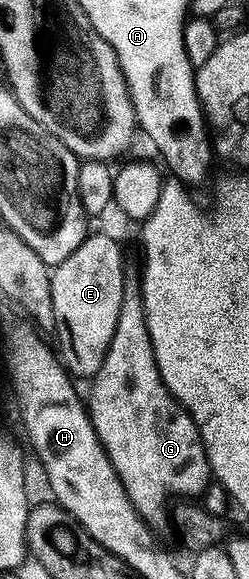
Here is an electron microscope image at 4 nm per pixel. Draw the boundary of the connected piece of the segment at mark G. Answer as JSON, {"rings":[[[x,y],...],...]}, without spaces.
{"rings":[[[138,277],[123,279],[123,299],[120,315],[117,316],[116,331],[112,342],[105,352],[104,362],[96,372],[91,385],[89,413],[91,423],[99,437],[99,443],[105,448],[125,492],[131,498],[136,510],[146,512],[155,510],[171,494],[199,494],[209,482],[207,453],[199,435],[199,429],[190,414],[180,406],[179,401],[167,391],[167,386],[159,374],[155,353],[151,348],[147,321],[143,316],[143,298],[141,282]]]}

